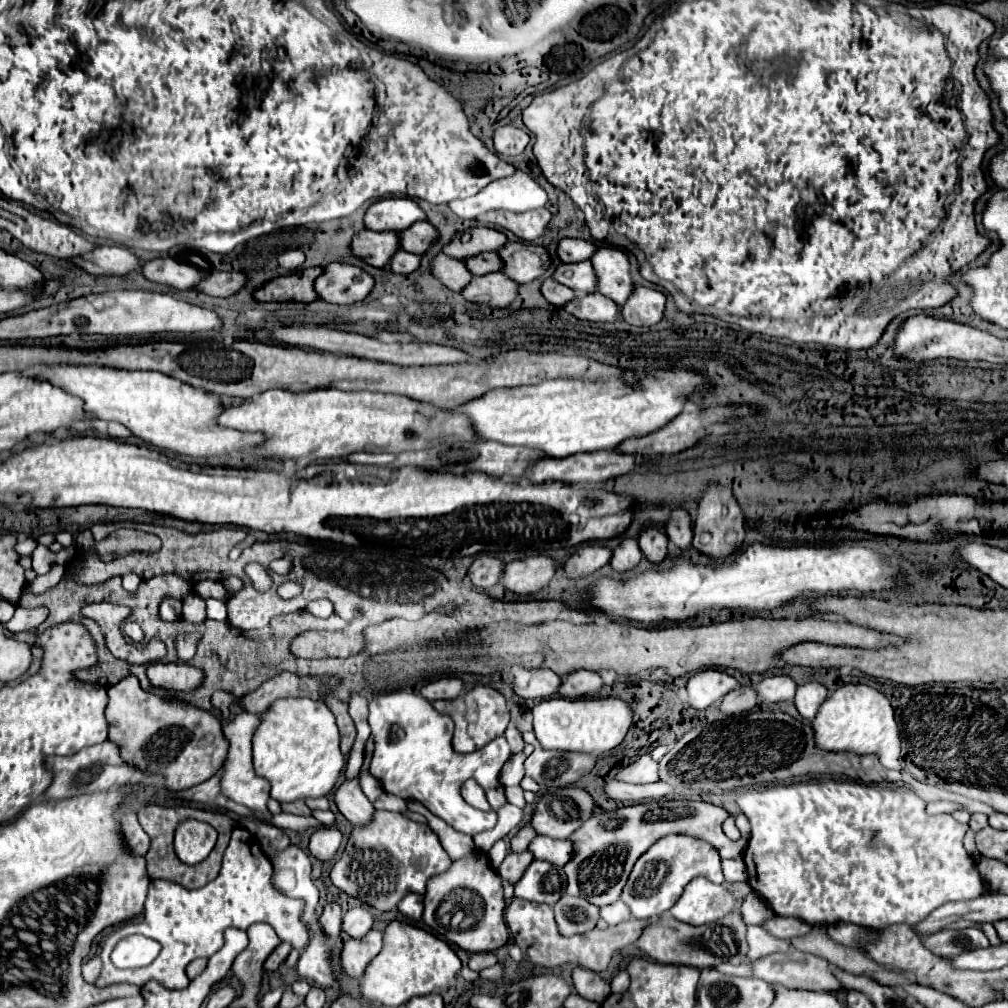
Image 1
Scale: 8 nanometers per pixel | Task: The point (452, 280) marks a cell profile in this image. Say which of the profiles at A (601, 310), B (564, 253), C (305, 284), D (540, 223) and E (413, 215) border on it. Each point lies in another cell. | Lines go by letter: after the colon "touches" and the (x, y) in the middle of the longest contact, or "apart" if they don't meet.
A: apart
B: apart
C: apart
D: apart
E: apart

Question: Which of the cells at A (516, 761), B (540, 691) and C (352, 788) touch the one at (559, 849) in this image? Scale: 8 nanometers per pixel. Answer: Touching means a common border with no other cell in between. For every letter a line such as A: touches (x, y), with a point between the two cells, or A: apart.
A: apart
B: apart
C: apart

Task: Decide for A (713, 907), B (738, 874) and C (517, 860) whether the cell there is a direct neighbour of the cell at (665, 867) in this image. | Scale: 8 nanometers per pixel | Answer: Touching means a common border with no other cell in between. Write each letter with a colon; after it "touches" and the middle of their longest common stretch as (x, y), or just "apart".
A: touches (688, 883)
B: touches (722, 870)
C: apart

